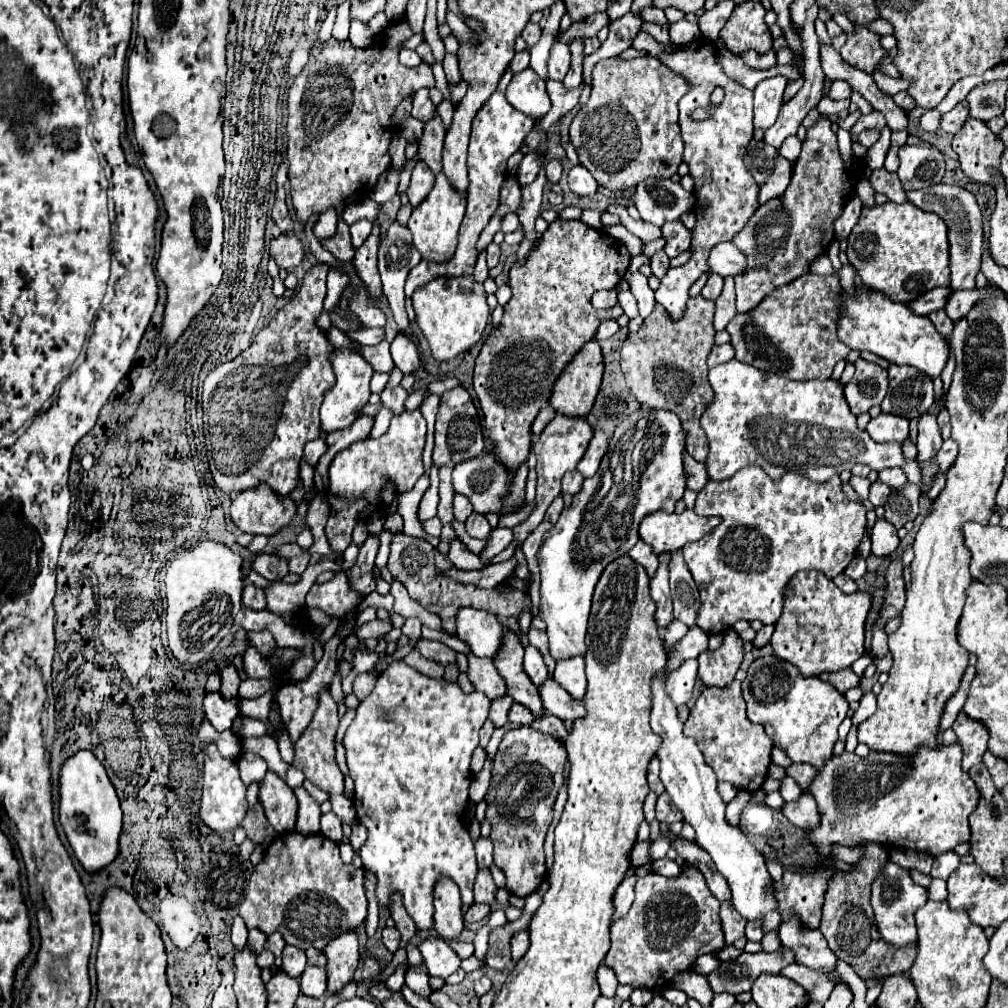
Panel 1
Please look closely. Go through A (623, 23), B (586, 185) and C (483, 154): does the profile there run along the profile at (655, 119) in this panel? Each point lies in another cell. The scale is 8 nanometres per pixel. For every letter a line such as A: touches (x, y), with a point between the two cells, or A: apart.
A: touches (596, 64)
B: touches (587, 169)
C: apart

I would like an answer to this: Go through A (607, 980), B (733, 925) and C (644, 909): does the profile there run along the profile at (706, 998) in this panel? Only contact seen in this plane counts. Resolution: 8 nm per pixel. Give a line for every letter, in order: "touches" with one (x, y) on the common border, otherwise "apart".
A: apart
B: apart
C: touches (678, 974)

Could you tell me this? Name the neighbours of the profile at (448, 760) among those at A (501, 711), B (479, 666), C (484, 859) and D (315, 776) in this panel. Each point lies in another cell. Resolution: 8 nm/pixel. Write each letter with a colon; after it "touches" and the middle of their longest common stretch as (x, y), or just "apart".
A: touches (489, 709)
B: touches (483, 694)
C: touches (475, 856)
D: touches (355, 810)

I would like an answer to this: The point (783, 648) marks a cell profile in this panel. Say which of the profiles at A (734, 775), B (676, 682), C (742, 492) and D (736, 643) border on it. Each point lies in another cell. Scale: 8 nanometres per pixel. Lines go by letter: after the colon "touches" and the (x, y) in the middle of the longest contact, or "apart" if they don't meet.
A: apart
B: apart
C: touches (792, 578)
D: apart

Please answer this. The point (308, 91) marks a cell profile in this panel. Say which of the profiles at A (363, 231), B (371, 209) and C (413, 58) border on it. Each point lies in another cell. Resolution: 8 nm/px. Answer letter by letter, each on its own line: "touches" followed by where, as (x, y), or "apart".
A: touches (351, 237)
B: touches (350, 204)
C: touches (405, 64)

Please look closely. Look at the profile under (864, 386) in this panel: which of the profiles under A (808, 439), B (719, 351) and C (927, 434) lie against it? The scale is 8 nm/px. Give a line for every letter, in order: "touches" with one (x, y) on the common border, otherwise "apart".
A: touches (847, 402)
B: apart
C: apart

